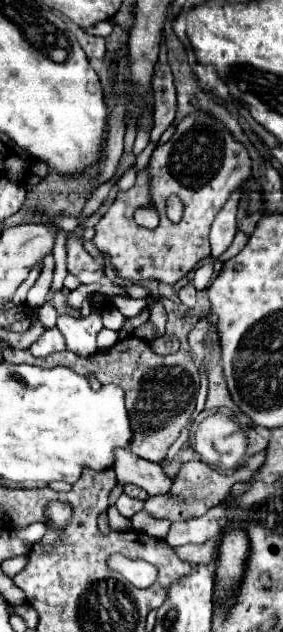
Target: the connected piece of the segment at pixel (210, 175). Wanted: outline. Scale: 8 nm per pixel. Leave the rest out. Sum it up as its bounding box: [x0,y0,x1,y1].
[95,110,251,286]

